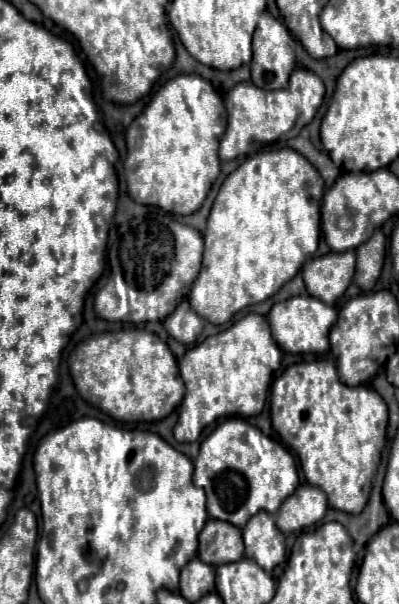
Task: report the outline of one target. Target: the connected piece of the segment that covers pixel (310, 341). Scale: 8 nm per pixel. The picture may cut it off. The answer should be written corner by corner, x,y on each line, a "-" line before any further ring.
294,296
284,302
278,302
272,306
268,314
268,322
272,328
272,336
276,344
292,354
304,354
304,352
326,352
330,348
330,330
336,324
336,308
328,306
326,302
312,298
312,296

